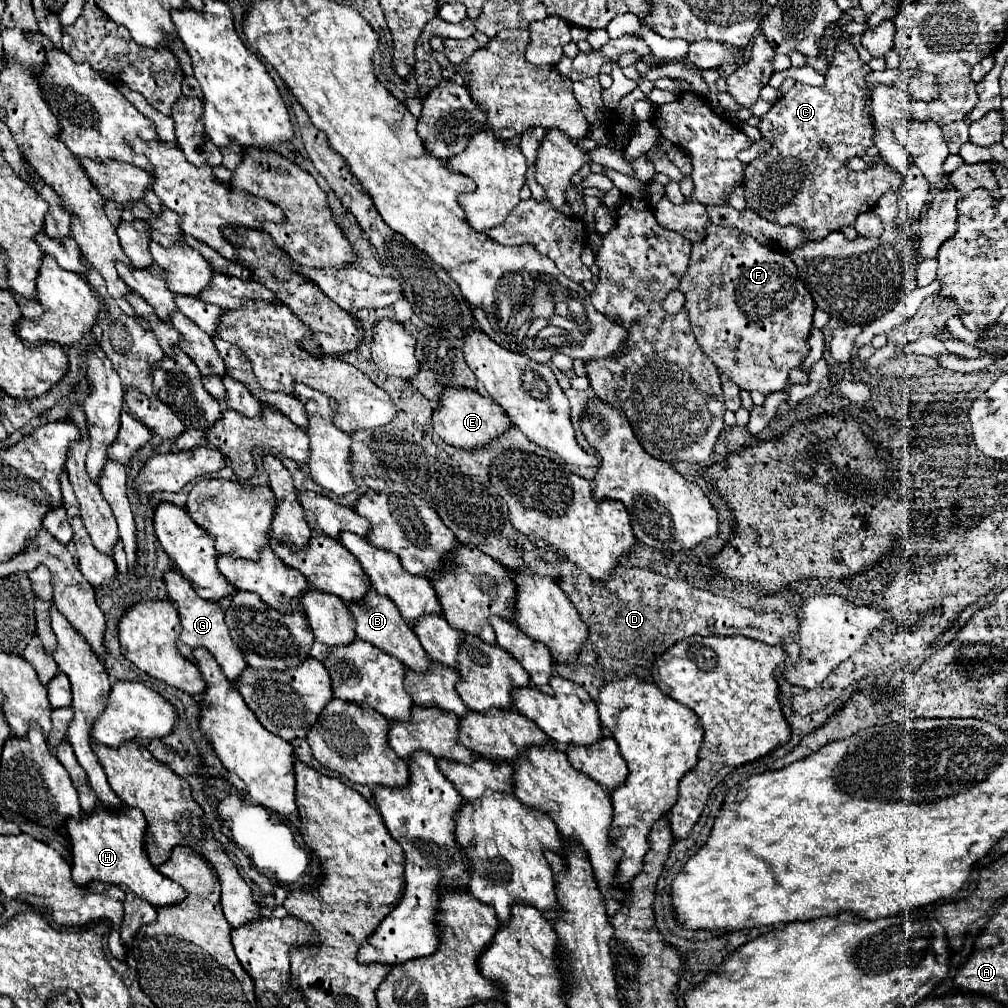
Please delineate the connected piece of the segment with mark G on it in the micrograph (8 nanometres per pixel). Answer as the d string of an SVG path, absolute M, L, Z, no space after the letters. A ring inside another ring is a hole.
M173 568L163 574L163 582L167 586L167 596L175 604L179 620L181 620L181 632L179 632L179 640L177 640L179 654L185 656L187 660L195 662L193 648L203 646L203 648L207 648L215 656L215 660L221 666L221 670L225 672L225 676L229 680L237 680L237 676L247 668L247 664L241 658L241 652L239 652L237 644L231 640L229 630L225 626L225 620L223 620L225 610L229 608L229 602L227 600L213 602L213 600L205 600L205 598L197 596L197 592L191 588L191 584L177 570L173 570Z

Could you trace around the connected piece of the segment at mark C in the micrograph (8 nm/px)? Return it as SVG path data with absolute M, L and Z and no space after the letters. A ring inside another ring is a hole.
M841 38L823 86L813 88L797 82L771 106L767 118L761 118L759 130L773 146L745 166L747 208L777 226L799 226L809 240L823 240L843 226L853 226L857 216L873 210L883 194L901 188L901 174L885 162L870 162L869 169L859 172L845 166L849 156L863 156L875 140L863 106L871 96L871 84L865 82L869 72L871 68L861 62L849 38ZM819 142L827 142L829 152L821 150Z

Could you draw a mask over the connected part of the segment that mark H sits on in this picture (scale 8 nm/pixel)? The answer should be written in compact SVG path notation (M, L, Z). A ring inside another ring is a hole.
M97 804L89 814L81 812L81 818L67 818L65 830L71 842L71 874L75 884L87 886L93 880L101 880L125 886L155 908L177 904L185 898L185 890L179 884L173 884L173 880L161 876L149 862L143 850L147 822L139 808L123 804L119 810L111 810Z

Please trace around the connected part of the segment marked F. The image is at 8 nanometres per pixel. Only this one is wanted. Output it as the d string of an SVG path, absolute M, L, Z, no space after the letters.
M709 224L705 238L691 244L691 258L685 274L679 280L679 290L685 294L685 308L691 328L701 350L713 360L721 378L733 380L741 390L757 390L761 394L781 392L787 388L789 370L803 364L807 356L807 336L813 328L815 302L807 288L797 278L793 260L779 250L759 244L753 236L735 228L719 228Z

